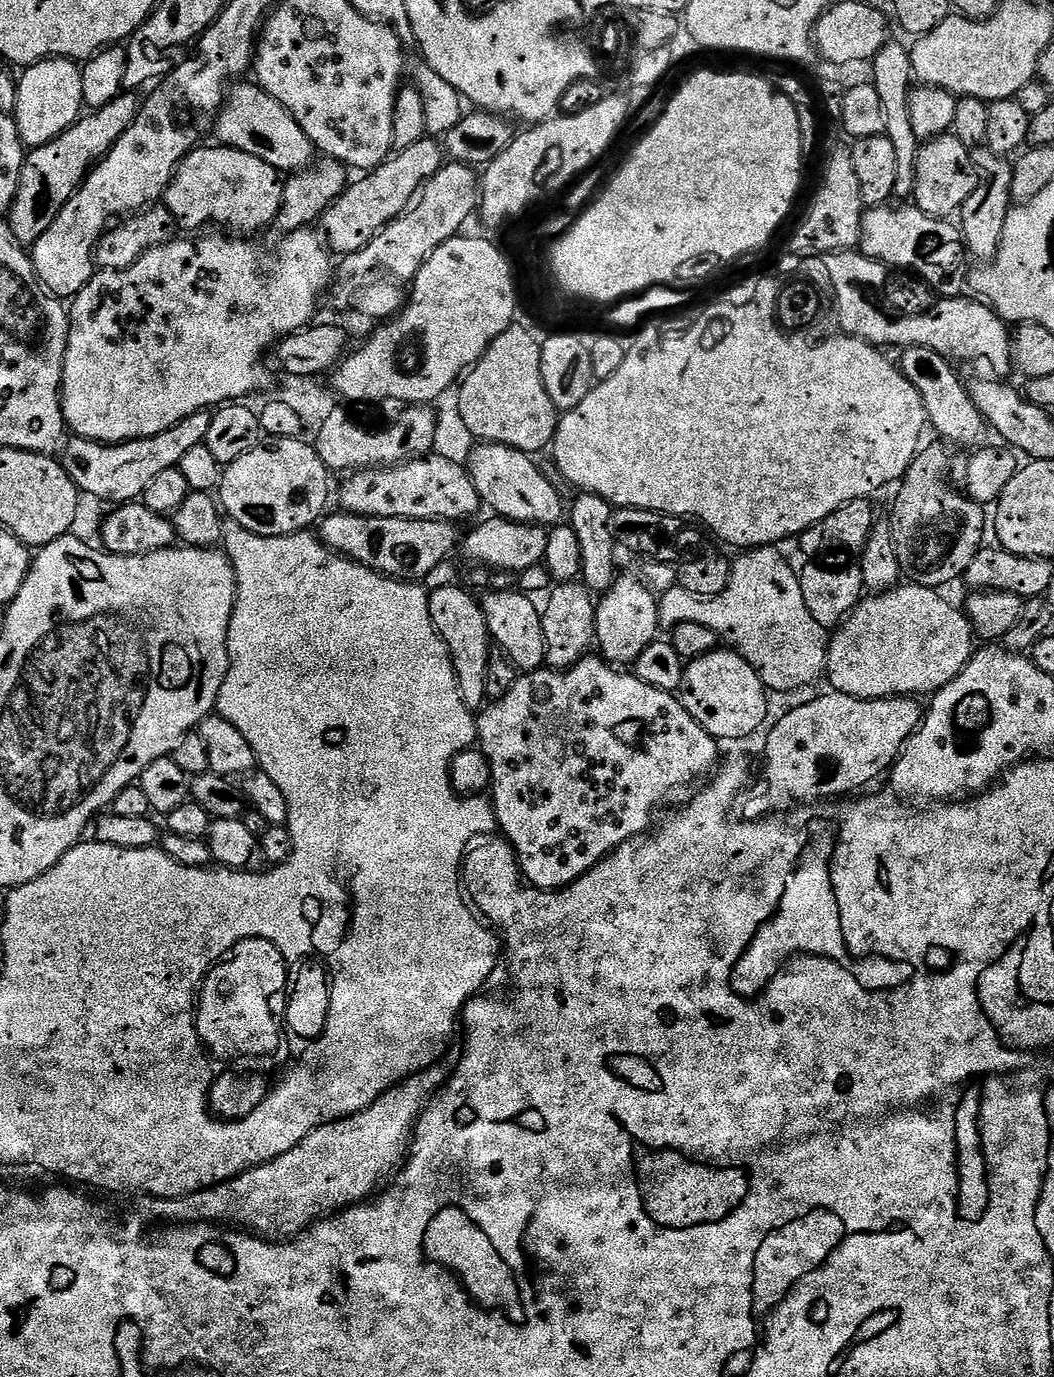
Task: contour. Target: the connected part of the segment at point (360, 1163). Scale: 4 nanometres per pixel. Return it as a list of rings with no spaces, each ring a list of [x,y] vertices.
[[[433,1066],[409,1076],[407,1080],[383,1092],[366,1110],[322,1125],[318,1130],[306,1134],[306,1138],[302,1138],[302,1142],[298,1142],[294,1150],[283,1152],[269,1164],[250,1168],[240,1176],[235,1176],[233,1180],[226,1180],[214,1188],[205,1188],[203,1192],[196,1192],[192,1196],[178,1200],[157,1199],[155,1201],[157,1214],[164,1219],[164,1222],[204,1222],[212,1218],[208,1216],[217,1216],[220,1219],[217,1221],[233,1220],[236,1223],[233,1225],[247,1226],[260,1234],[271,1234],[276,1238],[292,1238],[325,1214],[332,1214],[337,1210],[367,1201],[381,1187],[380,1180],[387,1181],[405,1159],[412,1143],[416,1121],[424,1113],[424,1107],[429,1100],[446,1083],[446,1072],[442,1069],[443,1067]]]

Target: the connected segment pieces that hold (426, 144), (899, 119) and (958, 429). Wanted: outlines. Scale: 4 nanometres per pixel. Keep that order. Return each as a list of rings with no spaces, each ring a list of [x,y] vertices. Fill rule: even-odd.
[[[425,138],[414,142],[414,146],[399,149],[371,172],[361,175],[361,180],[353,179],[323,214],[324,236],[329,244],[327,247],[341,258],[361,252],[386,227],[389,220],[404,212],[412,195],[441,168],[445,160],[441,145],[435,139]]]
[[[896,38],[889,39],[887,44],[878,50],[878,54],[870,62],[872,76],[870,83],[876,87],[878,98],[882,102],[884,111],[884,131],[894,145],[894,155],[898,162],[898,178],[896,179],[896,196],[906,198],[912,196],[914,174],[916,173],[916,159],[920,153],[921,141],[914,134],[914,126],[910,118],[910,98],[914,87],[912,74],[912,54],[909,45],[899,44]]]
[[[917,344],[903,349],[899,356],[898,367],[900,371],[916,385],[920,392],[927,423],[931,427],[933,424],[946,439],[953,440],[956,444],[979,445],[983,441],[980,439],[984,436],[986,417],[976,409],[969,392],[969,385],[960,381],[960,376],[952,369],[955,367],[950,363],[948,357]]]

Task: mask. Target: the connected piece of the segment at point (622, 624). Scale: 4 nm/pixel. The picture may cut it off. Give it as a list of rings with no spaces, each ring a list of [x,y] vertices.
[[[617,575],[616,581],[599,597],[594,640],[598,648],[600,644],[599,651],[609,661],[620,666],[635,665],[644,648],[657,639],[656,630],[661,627],[657,601],[657,593],[639,575]]]

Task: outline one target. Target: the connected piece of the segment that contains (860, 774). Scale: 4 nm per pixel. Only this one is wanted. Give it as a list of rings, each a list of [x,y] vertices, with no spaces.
[[[828,690],[825,696],[816,696],[813,700],[808,700],[805,704],[800,704],[797,708],[792,708],[772,729],[767,729],[768,737],[764,740],[764,785],[749,798],[744,804],[743,819],[758,820],[767,817],[773,811],[772,804],[788,804],[791,800],[800,800],[796,802],[818,802],[823,798],[842,798],[847,794],[854,794],[858,788],[864,787],[871,780],[876,780],[880,775],[887,773],[892,765],[896,763],[896,755],[902,750],[902,746],[910,738],[910,734],[916,731],[920,721],[924,719],[925,709],[920,708],[920,704],[915,695],[886,696],[883,699],[860,700],[857,696],[842,694],[835,690]]]

